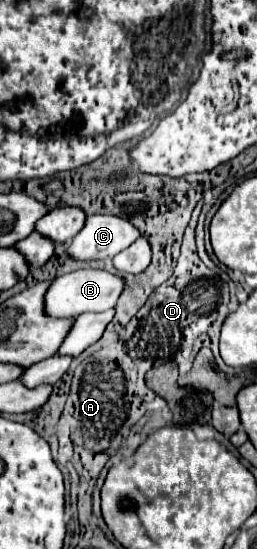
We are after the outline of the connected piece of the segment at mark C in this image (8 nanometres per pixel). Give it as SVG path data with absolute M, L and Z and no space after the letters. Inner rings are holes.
M89 215L83 229L73 237L67 255L73 261L95 261L115 257L139 239L137 227L115 215Z

